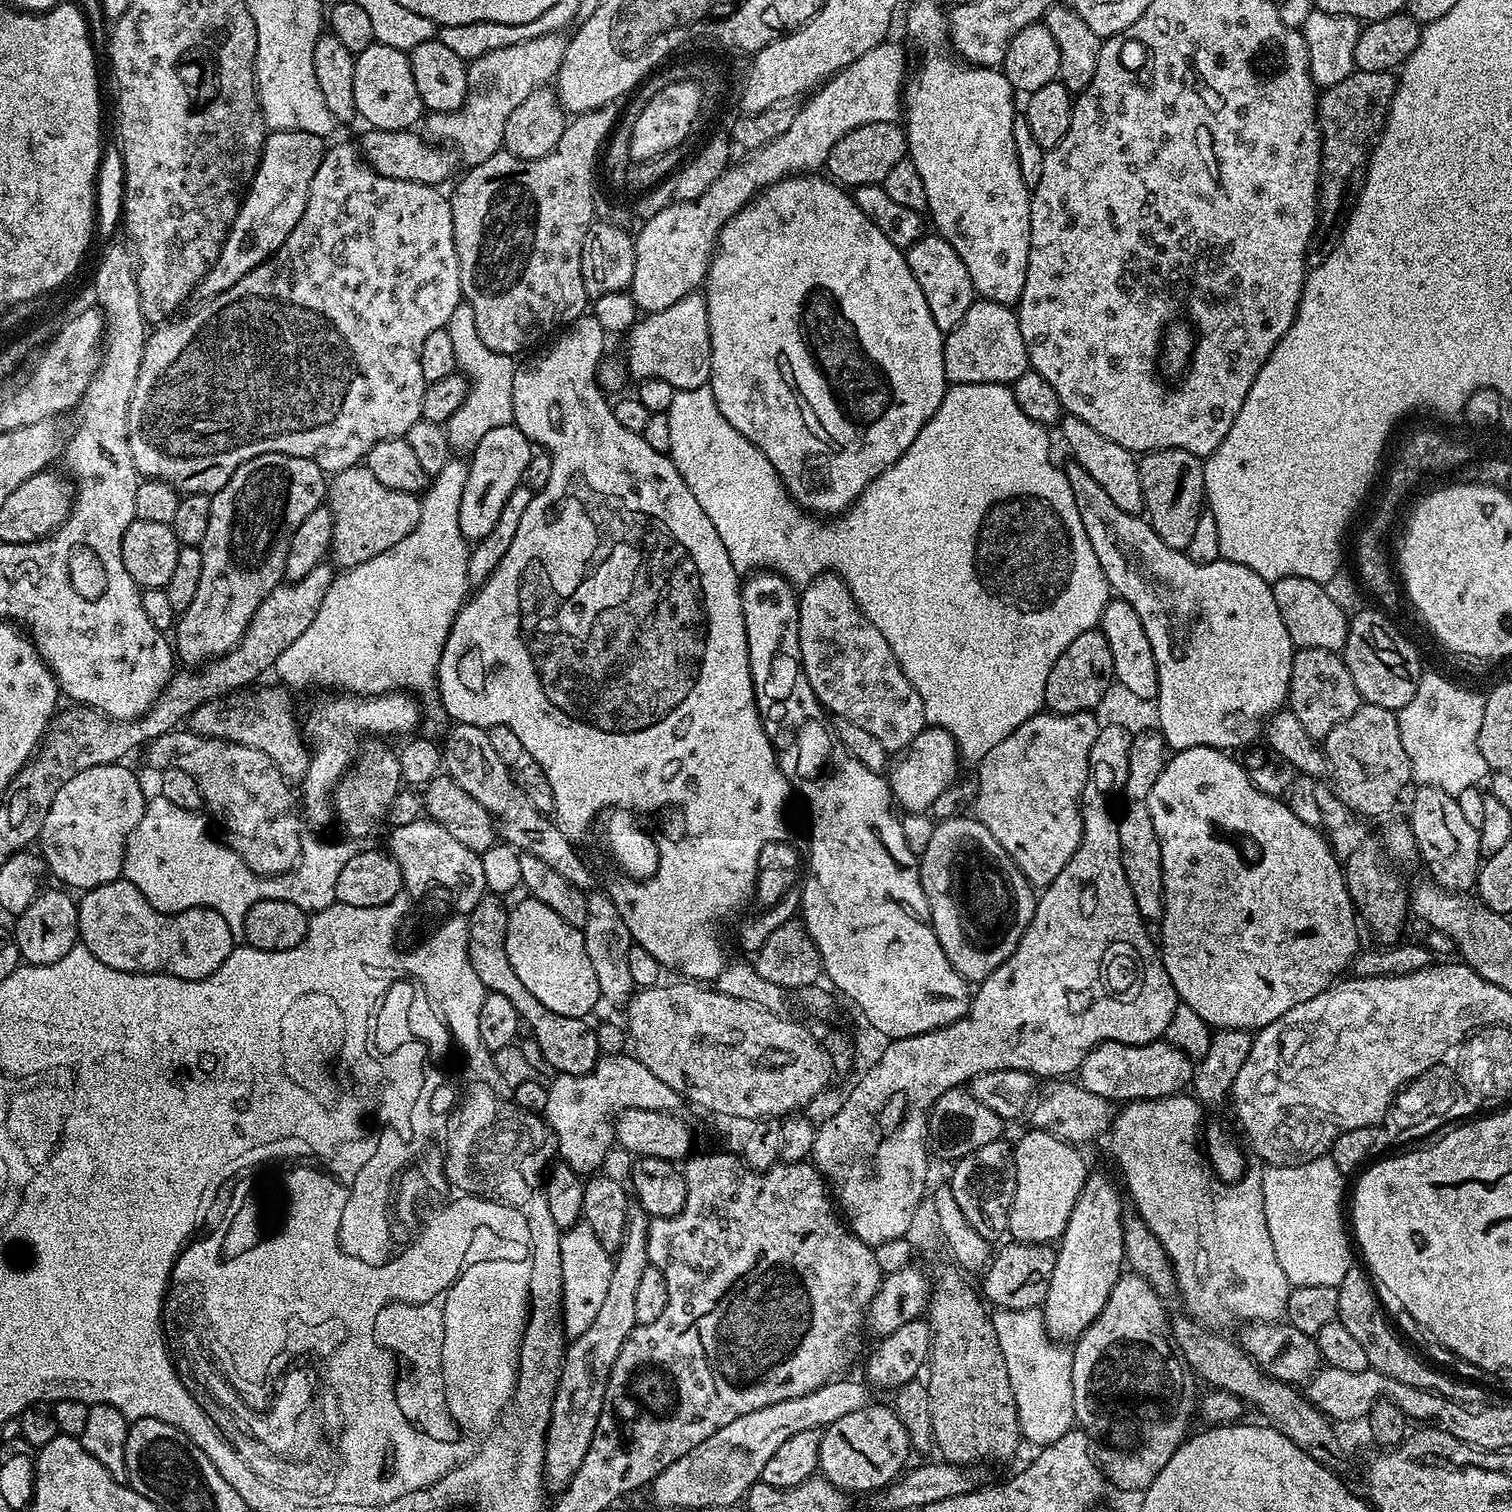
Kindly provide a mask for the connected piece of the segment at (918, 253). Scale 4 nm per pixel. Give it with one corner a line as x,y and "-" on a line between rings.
925,234
918,242
914,242
914,246
906,249
906,255
938,330
945,334
954,331
958,322
966,318
966,310
970,310
972,301
978,296
970,278
970,270
966,270
966,262
958,258
958,250
954,250
954,246
950,246
950,242
946,242
939,234

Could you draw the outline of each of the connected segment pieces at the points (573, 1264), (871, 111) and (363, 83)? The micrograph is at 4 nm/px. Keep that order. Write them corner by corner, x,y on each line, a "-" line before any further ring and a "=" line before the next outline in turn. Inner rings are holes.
579,1222
567,1229
559,1237
560,1277
562,1278
562,1298
560,1299
560,1319
565,1337
571,1338
585,1333
590,1322
598,1314
610,1287
613,1257
603,1248
602,1243
591,1232
590,1226
=
885,42
874,46
874,50
866,50
862,58
828,77
803,101
804,109
801,107
797,111
794,122
790,122
790,130
737,159
702,198
668,204
654,218
639,225
640,233
637,231
634,236
636,261
630,294
641,313
666,310
666,306
674,306
674,302
686,298
705,283
720,230
758,193
779,180
823,169
830,150
834,150
834,142
850,134
850,130
870,122
901,119
902,93
910,67
903,46
892,43
=
374,43
355,53
355,58
354,106
357,117
361,121
364,119
369,129
408,130
419,125
426,109
418,94
418,86
414,86
408,53
394,46

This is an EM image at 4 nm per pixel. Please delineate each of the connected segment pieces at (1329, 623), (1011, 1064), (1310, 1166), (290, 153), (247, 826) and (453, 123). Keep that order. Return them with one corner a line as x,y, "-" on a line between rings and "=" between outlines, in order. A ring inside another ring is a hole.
1297,576
1273,580
1271,585
1278,614
1282,614
1282,622
1296,648
1317,648
1334,653
1343,649
1350,616
1340,609
1339,602
1327,592
1329,589
1325,585
=
1122,726
1101,727
1098,738
1094,738
1094,746
1090,749
1090,767
1088,767
1088,781
1086,790
1082,790
1080,799
1080,817
1084,833
1080,839
1078,850
1072,856
1070,862
1054,878
1054,882
1039,893
1036,901
1036,912
1032,915
1032,925
1022,934
1014,954
998,966
986,979
979,981
978,987
972,992
972,1006
968,1012
958,1018
945,1028
935,1028
926,1034
918,1034
910,1038
893,1040
885,1043
884,1053
873,1062
868,1068
868,1073
853,1086
848,1092
848,1097
840,1104
840,1109
829,1118
823,1125
816,1129
814,1146
812,1147
811,1159
814,1161
820,1175
824,1177
843,1219
846,1221
852,1234
857,1236
862,1242
873,1246
882,1242
890,1242
894,1238
905,1238
909,1235
908,1227
912,1224
912,1215
920,1208
920,1199
925,1199
928,1184
928,1152
930,1144
928,1141
928,1112
946,1094
946,1090
967,1085
969,1080
973,1080
980,1072
986,1070
1022,1070
1037,1078
1068,1078
1079,1069
1080,1063
1099,1044
1104,1044
1107,1040
1117,1040
1123,1044
1153,1044
1155,1040
1163,1037
1166,1026
1170,1026
1170,1018
1174,1018
1174,1010
1178,1003
1178,997
1174,986
1170,982
1170,974
1166,974
1164,964
1160,961
1158,944
1155,939
1148,937
1149,925
1138,914
1138,906
1134,906
1134,894
1130,894
1130,882
1126,882
1126,870
1122,870
1122,854
1120,853
1120,843
1118,842
1117,817
1112,817
1112,808
1108,805
1108,799
1112,796
1112,791
1123,789
1120,782
1122,776
1122,766
1130,766
1130,746
1132,745
1133,732
1123,729
=
1326,1154
1306,1163
1269,1165
1264,1169
1263,1206
1270,1240
1291,1287
1338,1286
1354,1266
1354,1246
1342,1216
1342,1198
1348,1188
1344,1180
1345,1173
=
272,130
265,135
260,165
256,168
252,185
244,194
244,203
234,218
214,266
200,279
198,292
201,297
217,296
222,290
230,290
238,278
246,278
250,270
265,263
280,249
282,242
290,238
290,230
298,226
298,218
302,218
306,210
310,182
314,182
314,174
325,151
325,141
314,134
=
173,730
154,738
146,748
148,764
155,770
177,768
186,770
186,774
198,782
198,790
202,790
207,811
212,811
220,819
220,824
232,837
226,840
228,847
239,854
242,862
259,876
280,876
283,872
291,872
301,859
300,841
302,831
302,808
298,796
292,793
293,785
288,777
282,774
280,767
262,750
254,750
250,746
242,746
238,742
223,740
214,736
203,736
191,730
=
552,32
516,45
490,50
473,59
468,64
468,96
464,105
453,112
428,112
422,124
423,131
433,141
455,149
459,159
463,163
465,160
465,165
486,162
486,158
503,149
506,118
510,118
514,109
528,95
534,94
536,88
555,81
567,45
567,35

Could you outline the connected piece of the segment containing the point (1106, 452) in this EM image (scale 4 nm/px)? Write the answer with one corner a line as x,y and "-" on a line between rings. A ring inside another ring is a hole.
1065,415
1059,421
1059,428
1065,446
1072,451
1071,459
1078,466
1082,466
1082,470
1086,470
1086,474
1090,474
1090,478
1094,478
1094,482
1098,482
1098,486
1102,486
1102,490
1106,490
1106,494
1112,499
1114,506
1118,506
1118,510
1143,513
1142,478
1138,478
1140,465
1134,453
1118,446
1118,442
1110,442
1110,438
1098,434
1098,430
1086,426
1086,422
1082,422
1082,418
1077,416

